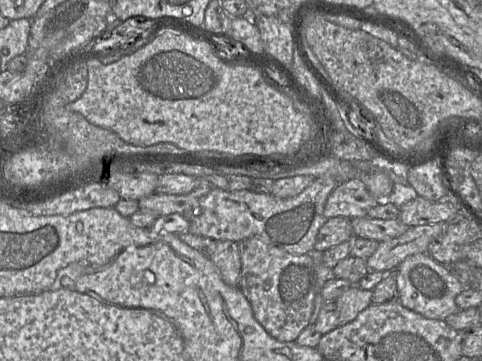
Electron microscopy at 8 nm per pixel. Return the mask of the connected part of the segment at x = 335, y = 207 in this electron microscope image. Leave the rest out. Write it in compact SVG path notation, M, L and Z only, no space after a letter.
M361 177L339 182L330 193L324 207L326 219L332 217L367 217L368 210L379 204L367 190Z

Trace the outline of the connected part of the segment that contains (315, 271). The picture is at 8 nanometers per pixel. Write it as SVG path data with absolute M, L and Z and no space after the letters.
M259 238L238 242L241 276L239 289L251 304L255 319L275 339L293 342L309 325L314 324L324 300L321 290L330 280L332 269L322 262L319 251L295 255Z

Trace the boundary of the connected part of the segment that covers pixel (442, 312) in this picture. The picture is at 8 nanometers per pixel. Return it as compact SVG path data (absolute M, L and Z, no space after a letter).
M428 253L407 257L396 268L398 302L404 307L428 319L445 320L458 307L456 297L465 289L464 284L450 271L449 267L436 262Z

